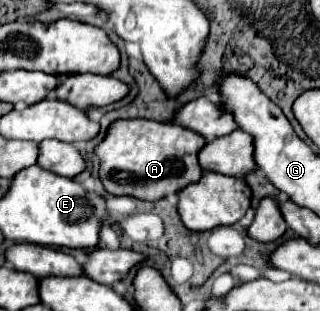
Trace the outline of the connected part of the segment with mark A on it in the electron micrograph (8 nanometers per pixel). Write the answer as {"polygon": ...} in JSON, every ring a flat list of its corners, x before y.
{"polygon":[[121,119,111,123,107,137,97,145,95,153,101,159,99,177,105,189,113,195,129,195,143,201,159,201,169,193,177,193,189,183,201,179,199,151,207,139,197,137,175,123,159,123,151,119]]}

